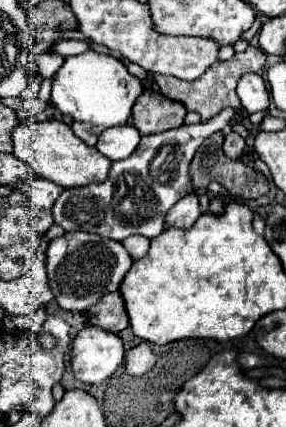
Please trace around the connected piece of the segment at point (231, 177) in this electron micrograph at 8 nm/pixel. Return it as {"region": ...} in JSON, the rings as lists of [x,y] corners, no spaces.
{"region":[[[213,133],[211,137],[207,137],[201,147],[197,149],[193,161],[191,161],[191,167],[189,167],[189,173],[191,173],[191,179],[193,179],[193,185],[197,191],[205,189],[211,181],[219,181],[221,185],[225,185],[229,189],[229,193],[235,197],[235,199],[257,199],[261,195],[265,195],[269,191],[269,183],[265,179],[263,173],[243,165],[241,161],[233,161],[233,159],[227,159],[221,151],[221,139],[223,139],[223,133]]]}

